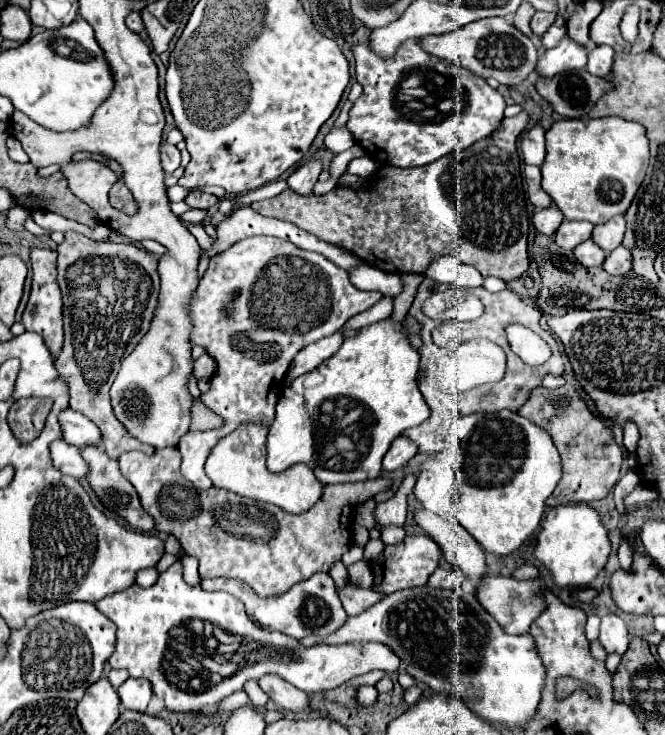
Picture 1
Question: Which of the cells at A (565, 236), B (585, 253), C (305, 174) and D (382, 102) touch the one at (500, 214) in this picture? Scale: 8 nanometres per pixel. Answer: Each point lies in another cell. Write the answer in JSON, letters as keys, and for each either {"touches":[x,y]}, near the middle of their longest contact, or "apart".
{"A":"apart","B":"apart","C":{"touches":[299,193]},"D":{"touches":[445,154]}}

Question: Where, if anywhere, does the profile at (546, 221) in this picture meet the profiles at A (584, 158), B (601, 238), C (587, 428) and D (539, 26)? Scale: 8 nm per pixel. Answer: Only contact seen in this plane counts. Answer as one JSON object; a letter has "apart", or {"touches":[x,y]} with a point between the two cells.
{"A":{"touches":[559,210]},"B":"apart","C":"apart","D":"apart"}

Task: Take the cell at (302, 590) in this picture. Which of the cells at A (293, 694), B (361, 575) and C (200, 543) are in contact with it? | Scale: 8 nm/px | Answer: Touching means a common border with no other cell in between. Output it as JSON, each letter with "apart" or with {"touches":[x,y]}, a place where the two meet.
{"A":"apart","B":"apart","C":{"touches":[254,590]}}

